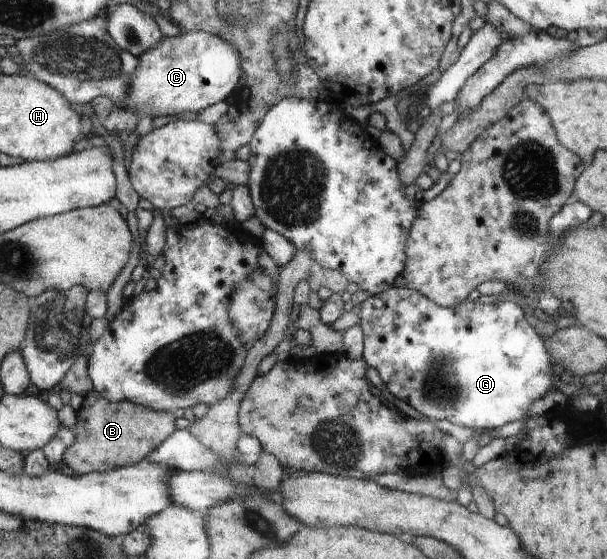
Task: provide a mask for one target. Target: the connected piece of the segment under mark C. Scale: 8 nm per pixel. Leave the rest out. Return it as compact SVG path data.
M182 30L179 36L162 37L159 46L143 52L139 56L140 64L132 78L132 86L120 110L133 113L141 120L143 116L154 116L157 123L175 118L181 112L201 112L233 92L241 78L243 60L239 60L240 51L224 37L203 30L199 32Z

